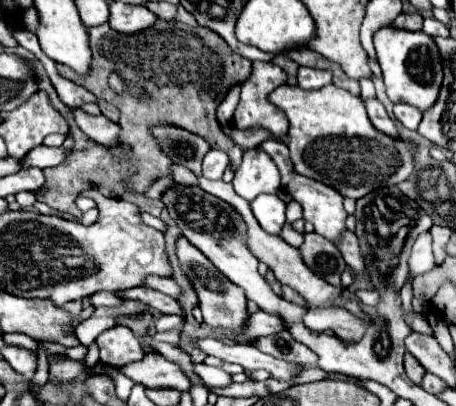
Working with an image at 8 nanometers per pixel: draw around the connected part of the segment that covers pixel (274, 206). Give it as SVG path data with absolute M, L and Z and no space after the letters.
M259 195L251 201L251 209L259 225L267 231L277 235L285 225L285 203L277 195Z

